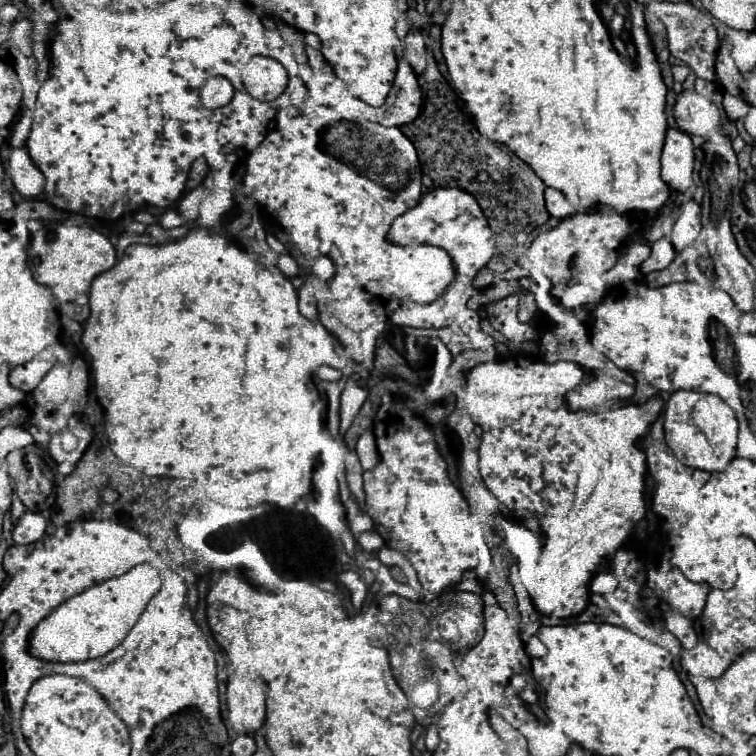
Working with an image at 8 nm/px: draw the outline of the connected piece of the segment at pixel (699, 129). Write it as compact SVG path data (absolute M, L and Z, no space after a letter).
M683 90L673 106L677 128L687 134L709 138L721 126L721 110L695 90Z

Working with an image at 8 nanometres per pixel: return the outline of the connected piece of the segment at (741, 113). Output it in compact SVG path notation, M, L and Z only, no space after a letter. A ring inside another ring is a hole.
M723 94L723 112L729 120L739 120L739 118L745 118L747 112L749 112L749 104L745 100L739 100L737 96L731 96L731 94Z

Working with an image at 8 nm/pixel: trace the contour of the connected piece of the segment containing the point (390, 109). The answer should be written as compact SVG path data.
M399 60L399 70L393 86L379 108L365 108L365 118L383 126L405 126L419 116L422 108L422 91L418 76L407 60Z

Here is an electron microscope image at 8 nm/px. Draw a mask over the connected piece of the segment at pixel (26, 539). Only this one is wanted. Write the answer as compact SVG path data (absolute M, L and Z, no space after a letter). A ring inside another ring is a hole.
M25 510L13 528L13 542L15 544L37 542L45 536L45 530L47 530L47 520L43 518L43 514Z

